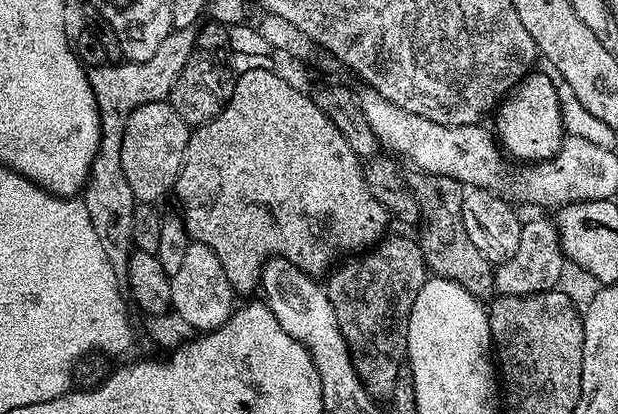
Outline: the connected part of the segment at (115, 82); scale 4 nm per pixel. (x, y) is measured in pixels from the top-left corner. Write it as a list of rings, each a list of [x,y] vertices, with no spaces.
[[[173,29],[172,33],[162,40],[158,52],[150,60],[141,62],[121,61],[119,64],[105,64],[88,70],[88,82],[94,92],[94,100],[100,117],[100,143],[98,152],[92,161],[88,181],[84,184],[82,201],[98,240],[106,252],[106,260],[114,268],[116,277],[124,280],[128,276],[128,260],[134,253],[132,229],[134,228],[134,208],[137,200],[122,172],[122,136],[126,132],[126,120],[134,108],[151,102],[163,102],[171,95],[176,75],[186,68],[189,58],[197,49],[197,31]]]

